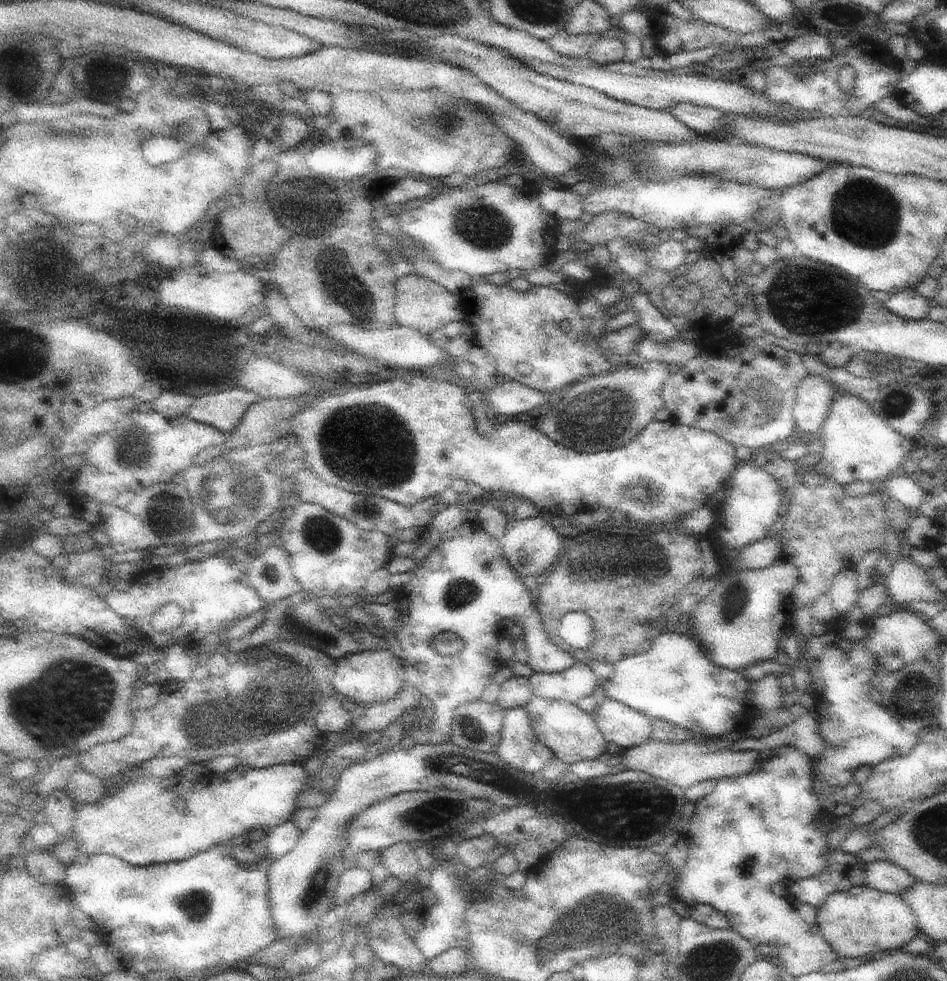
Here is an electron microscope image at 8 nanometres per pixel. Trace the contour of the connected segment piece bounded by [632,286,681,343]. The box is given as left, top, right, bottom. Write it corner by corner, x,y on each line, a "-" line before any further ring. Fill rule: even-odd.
644,288
632,297
632,308
641,318
641,327
645,334
661,343
681,338
676,327
650,302
-
634,297
634,298
633,298

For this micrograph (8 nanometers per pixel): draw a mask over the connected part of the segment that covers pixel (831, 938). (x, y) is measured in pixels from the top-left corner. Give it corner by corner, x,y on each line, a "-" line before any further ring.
864,885
831,894
817,910
816,930
838,956
856,958
900,949
916,938
921,928
915,912
900,895

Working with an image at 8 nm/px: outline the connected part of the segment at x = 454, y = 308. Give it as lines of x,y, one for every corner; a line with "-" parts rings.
418,273
404,275
397,279
395,297
396,325
410,327
429,335
435,330
443,329
449,322
458,321
460,324
466,322
460,295
452,294
445,286

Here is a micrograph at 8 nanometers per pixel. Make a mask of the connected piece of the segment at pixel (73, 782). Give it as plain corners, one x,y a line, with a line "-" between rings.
82,769
69,777
64,790
72,797
75,803
80,804
95,803
106,794
102,779

